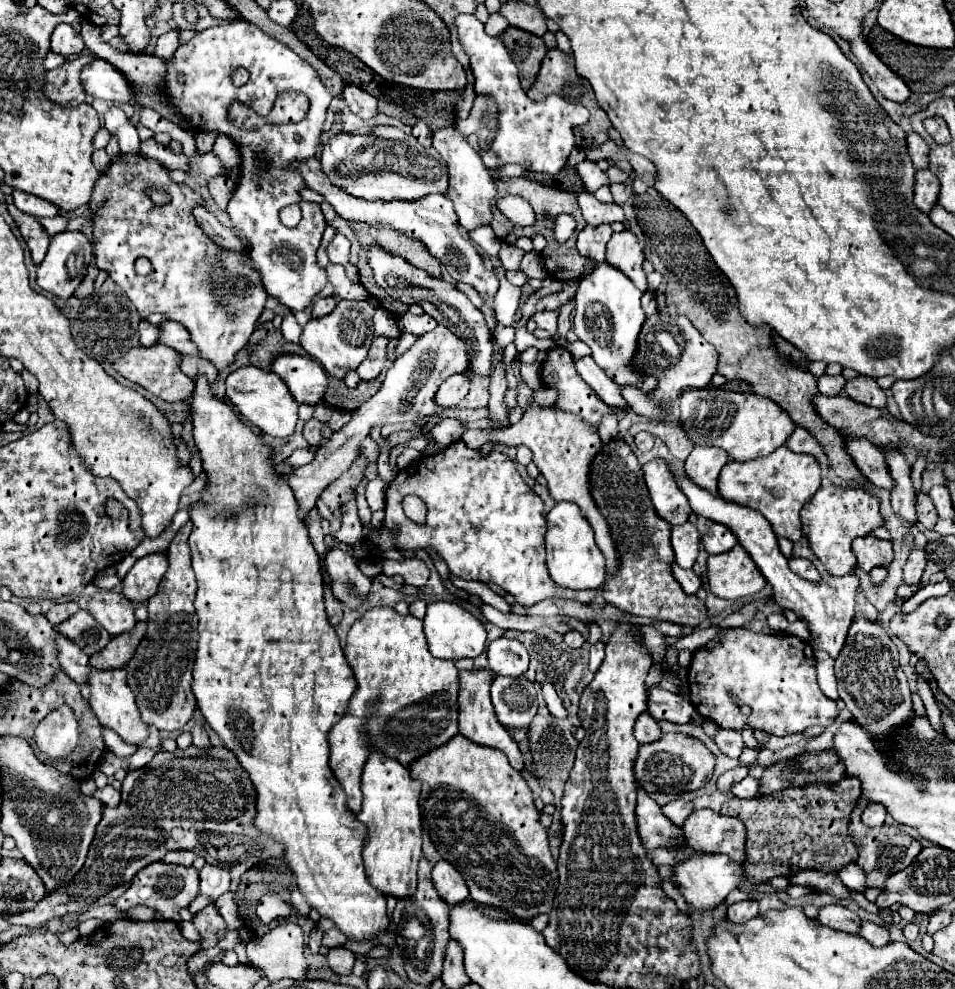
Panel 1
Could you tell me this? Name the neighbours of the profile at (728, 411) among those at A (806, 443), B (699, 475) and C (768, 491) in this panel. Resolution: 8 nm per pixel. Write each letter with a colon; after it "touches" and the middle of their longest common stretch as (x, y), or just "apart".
A: touches (790, 435)
B: touches (717, 447)
C: touches (758, 457)

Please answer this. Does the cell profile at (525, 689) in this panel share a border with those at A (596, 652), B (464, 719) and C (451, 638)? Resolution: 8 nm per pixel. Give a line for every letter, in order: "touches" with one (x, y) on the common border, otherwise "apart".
A: apart
B: touches (493, 706)
C: apart

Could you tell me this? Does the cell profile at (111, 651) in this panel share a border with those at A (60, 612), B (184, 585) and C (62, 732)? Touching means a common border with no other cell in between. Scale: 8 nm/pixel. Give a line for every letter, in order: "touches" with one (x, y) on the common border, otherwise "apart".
A: apart
B: touches (137, 646)
C: apart

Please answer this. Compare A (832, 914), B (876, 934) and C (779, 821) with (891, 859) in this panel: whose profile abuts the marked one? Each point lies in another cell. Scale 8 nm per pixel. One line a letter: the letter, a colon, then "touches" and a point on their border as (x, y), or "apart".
A: apart
B: apart
C: touches (851, 836)

